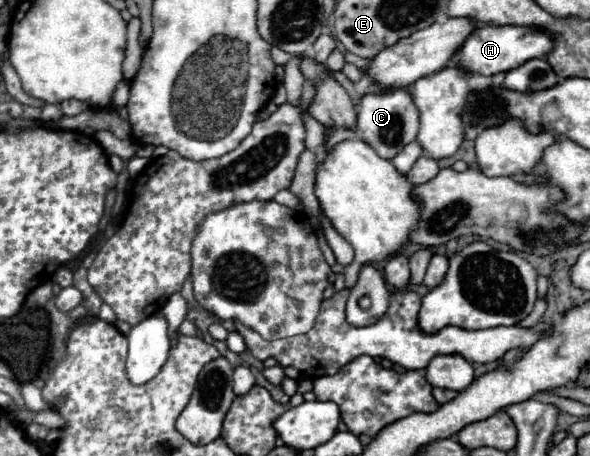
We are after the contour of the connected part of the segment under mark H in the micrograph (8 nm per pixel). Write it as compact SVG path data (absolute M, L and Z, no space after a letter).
M478 26L464 42L464 46L454 56L452 64L462 66L466 72L492 76L496 72L508 72L518 68L522 62L532 58L542 58L550 52L550 34L542 34L542 30L534 30L528 26Z

